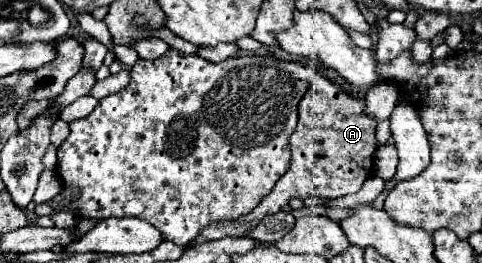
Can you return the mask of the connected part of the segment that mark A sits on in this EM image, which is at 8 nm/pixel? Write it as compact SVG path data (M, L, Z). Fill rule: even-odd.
M316 74L308 86L308 92L298 104L298 126L296 132L290 136L292 160L288 172L276 182L274 190L262 198L262 202L236 222L214 222L200 236L194 244L202 244L208 240L220 240L226 236L246 236L252 232L264 216L272 216L280 212L292 198L340 198L346 194L354 194L360 190L366 178L374 172L374 150L376 150L376 122L364 114L364 100L350 98L340 88L336 88L328 78Z

